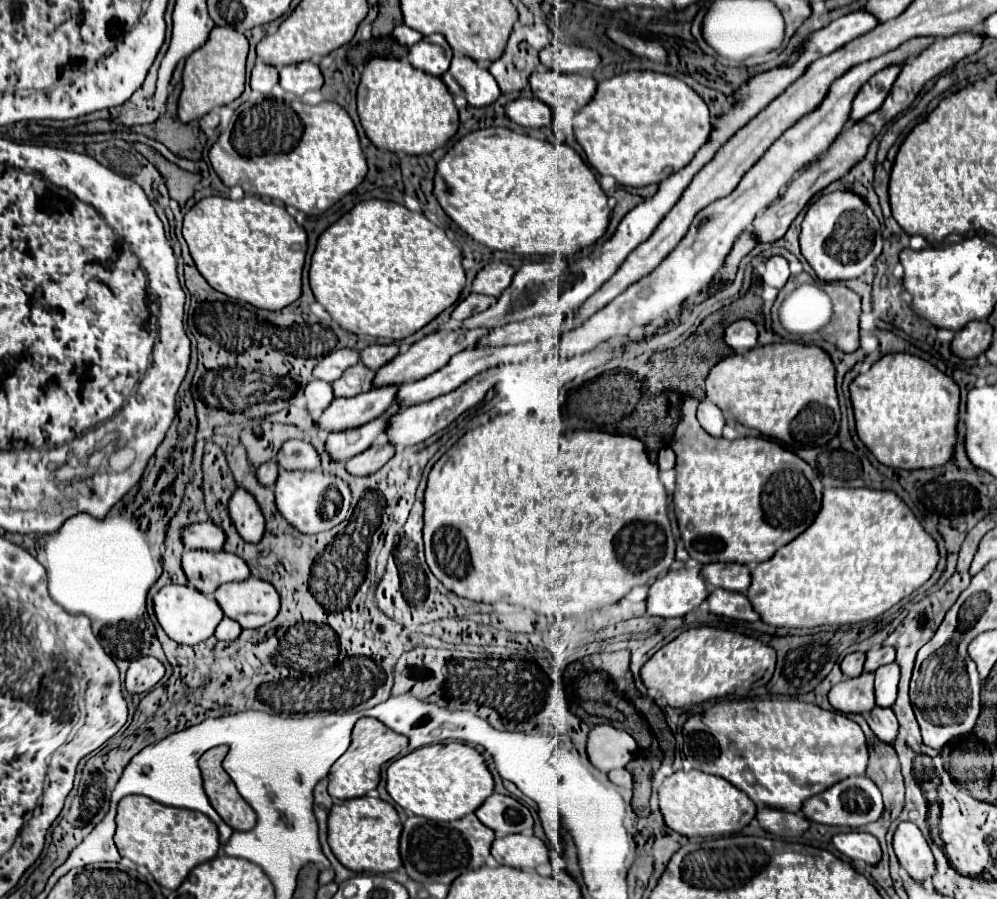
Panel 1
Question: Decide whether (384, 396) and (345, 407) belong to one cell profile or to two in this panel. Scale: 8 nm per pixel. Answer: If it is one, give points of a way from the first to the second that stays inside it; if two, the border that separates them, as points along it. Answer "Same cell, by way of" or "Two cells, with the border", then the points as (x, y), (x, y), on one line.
Same cell, by way of (360, 403)

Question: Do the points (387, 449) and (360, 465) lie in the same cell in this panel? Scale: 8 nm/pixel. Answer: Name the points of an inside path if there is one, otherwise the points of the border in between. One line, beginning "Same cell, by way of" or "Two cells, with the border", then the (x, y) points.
Same cell, by way of (373, 458)

